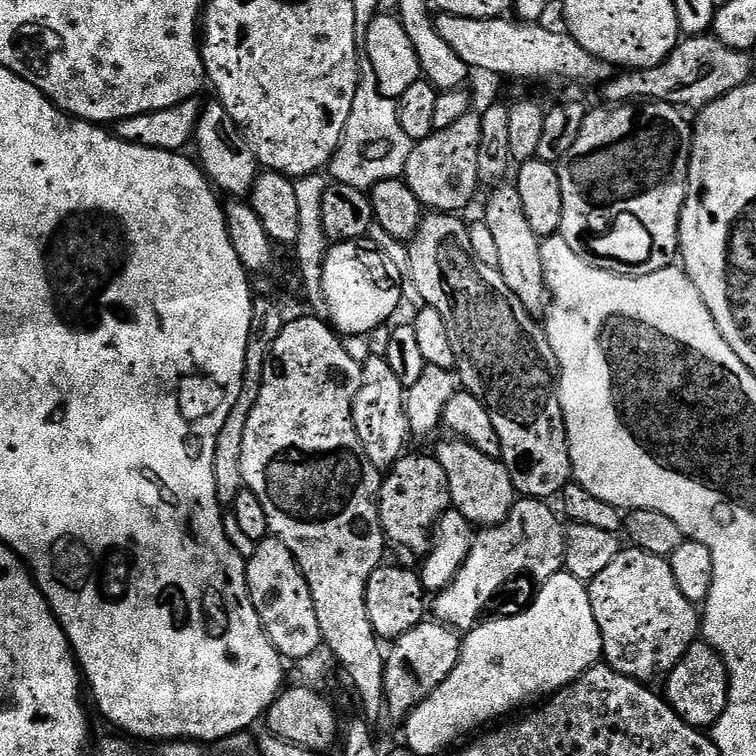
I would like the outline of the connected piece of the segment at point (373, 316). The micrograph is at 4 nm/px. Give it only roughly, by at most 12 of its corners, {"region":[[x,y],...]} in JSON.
{"region":[[368,242],[332,244],[322,304],[364,338],[400,308],[402,275]]}

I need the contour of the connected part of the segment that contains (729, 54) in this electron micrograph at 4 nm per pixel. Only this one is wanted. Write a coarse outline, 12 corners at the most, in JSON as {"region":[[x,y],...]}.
{"region":[[711,34],[624,70],[609,105],[699,110],[749,83],[752,59]]}

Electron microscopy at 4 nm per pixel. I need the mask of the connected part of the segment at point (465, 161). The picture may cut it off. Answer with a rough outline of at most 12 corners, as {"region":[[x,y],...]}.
{"region":[[469,110],[413,143],[402,176],[425,209],[463,213],[481,187]]}

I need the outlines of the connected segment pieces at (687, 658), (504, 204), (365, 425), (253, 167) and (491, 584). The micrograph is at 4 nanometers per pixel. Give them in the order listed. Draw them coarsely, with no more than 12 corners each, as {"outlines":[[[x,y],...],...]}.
{"outlines":[[[706,642],[662,692],[690,726],[711,729],[728,701],[728,668]],[[516,187],[489,192],[506,286],[533,314],[549,299],[540,253]],[[369,356],[352,403],[370,462],[389,471],[410,438],[404,385]],[[217,100],[194,137],[204,175],[225,197],[251,197],[256,151]],[[517,499],[473,535],[432,608],[471,630],[503,584],[565,571],[551,503]]]}

